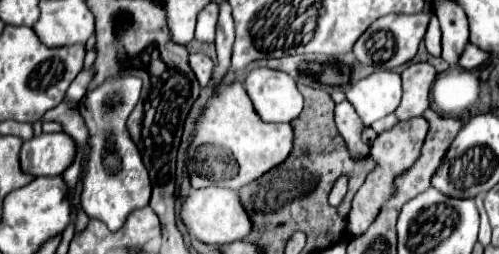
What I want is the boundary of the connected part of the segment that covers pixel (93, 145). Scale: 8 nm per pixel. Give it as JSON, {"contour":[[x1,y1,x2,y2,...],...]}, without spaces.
{"contour":[[110,77,98,85,98,89,88,91,80,101,80,115,88,127,88,159,82,177,82,193,80,203,88,217,100,219,108,225,110,231,118,231,128,213,134,209,146,207,150,201,150,179,146,167,142,165,142,157,138,147,130,139,126,129,126,119,138,103,142,89,142,79,138,77]]}

